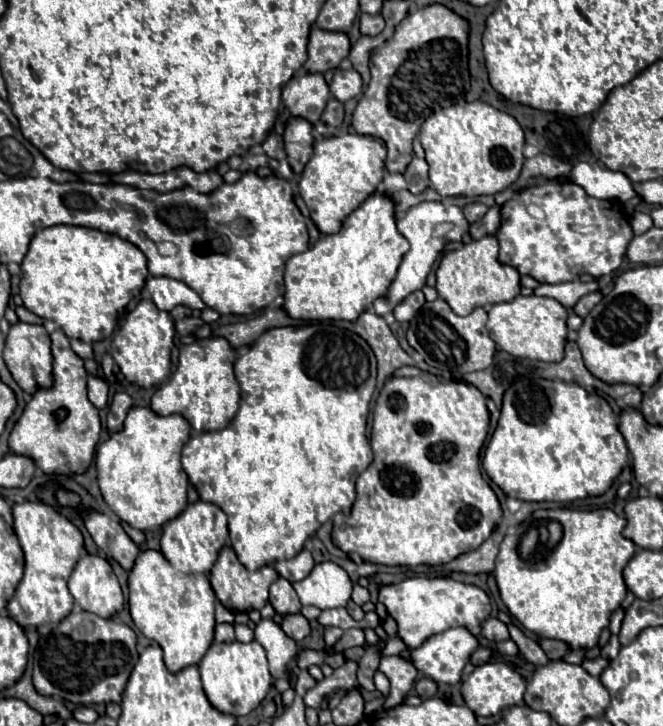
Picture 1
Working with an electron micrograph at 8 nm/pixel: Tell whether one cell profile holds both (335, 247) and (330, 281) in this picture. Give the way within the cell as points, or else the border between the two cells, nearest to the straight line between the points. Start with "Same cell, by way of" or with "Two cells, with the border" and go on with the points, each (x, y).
Same cell, by way of (330, 264)

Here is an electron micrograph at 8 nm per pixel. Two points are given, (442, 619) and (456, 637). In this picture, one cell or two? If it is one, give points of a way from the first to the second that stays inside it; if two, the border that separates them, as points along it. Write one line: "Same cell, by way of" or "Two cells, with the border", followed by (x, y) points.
Two cells, with the border (411, 650), (422, 646), (428, 639), (431, 639), (431, 636), (439, 635), (441, 632), (454, 627), (465, 627), (473, 636), (480, 638)

